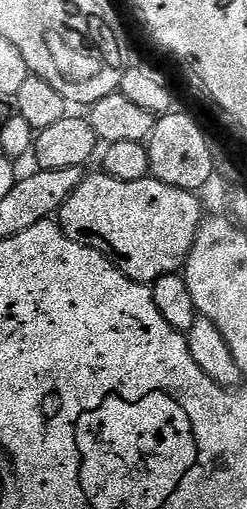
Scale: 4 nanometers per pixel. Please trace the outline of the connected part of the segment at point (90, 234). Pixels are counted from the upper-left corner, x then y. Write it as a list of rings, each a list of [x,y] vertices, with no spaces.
[[[103,171],[89,172],[60,208],[58,224],[66,236],[83,245],[89,245],[91,249],[97,249],[130,279],[151,283],[162,275],[180,273],[183,270],[184,260],[192,250],[202,220],[200,201],[196,197],[199,196],[191,189],[170,187],[151,175],[137,181],[123,181],[114,179]]]

